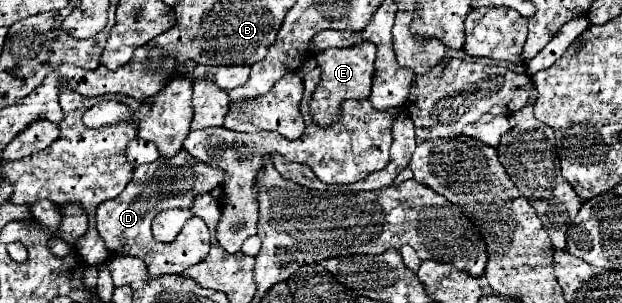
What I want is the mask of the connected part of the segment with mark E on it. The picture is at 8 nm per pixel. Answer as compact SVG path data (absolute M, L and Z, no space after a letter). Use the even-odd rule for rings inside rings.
M363 42L357 48L327 48L315 56L321 68L321 82L311 98L311 116L319 126L331 126L341 116L341 104L349 98L369 98L371 78L375 66L375 44Z

